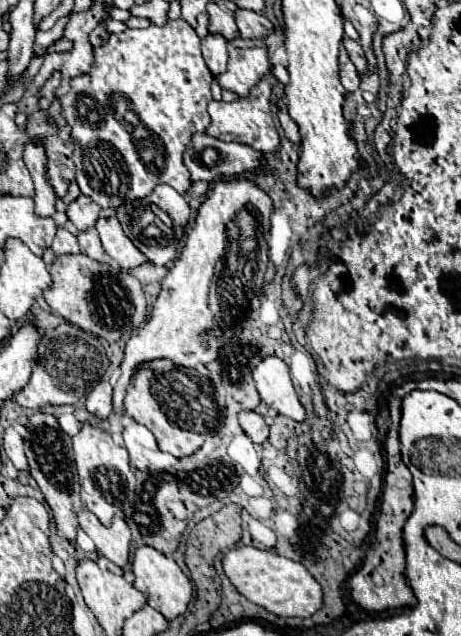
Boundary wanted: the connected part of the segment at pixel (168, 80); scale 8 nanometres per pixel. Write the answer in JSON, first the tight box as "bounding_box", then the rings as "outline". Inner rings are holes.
{"bounding_box":[59,19,213,209],"outline":[[[175,19],[175,21],[167,21],[163,27],[157,25],[149,25],[145,29],[125,29],[123,33],[111,35],[109,41],[101,47],[95,47],[93,51],[93,65],[91,71],[79,77],[71,79],[71,89],[69,93],[65,93],[59,103],[61,103],[61,115],[67,121],[67,125],[71,127],[71,137],[75,141],[75,153],[73,153],[73,163],[75,163],[75,181],[81,189],[83,195],[91,197],[95,203],[99,203],[103,209],[105,207],[119,207],[125,201],[133,201],[139,197],[147,197],[147,193],[151,193],[151,189],[159,183],[167,183],[171,185],[175,191],[185,193],[185,189],[189,187],[189,177],[187,177],[187,169],[183,165],[183,149],[187,147],[187,141],[191,141],[193,133],[203,133],[205,127],[209,125],[209,115],[207,115],[207,103],[211,101],[211,81],[213,75],[207,69],[203,57],[201,57],[201,43],[199,37],[195,33],[195,29],[185,23],[183,19]]]}

